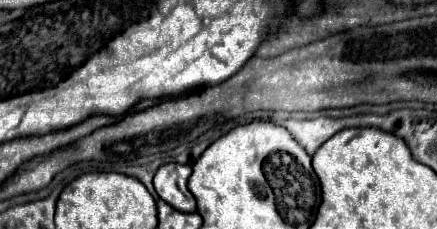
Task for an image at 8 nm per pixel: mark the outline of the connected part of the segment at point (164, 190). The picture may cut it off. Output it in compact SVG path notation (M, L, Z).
M164 164L154 174L156 194L180 212L196 212L196 200L186 186L190 172L192 168L186 164Z

